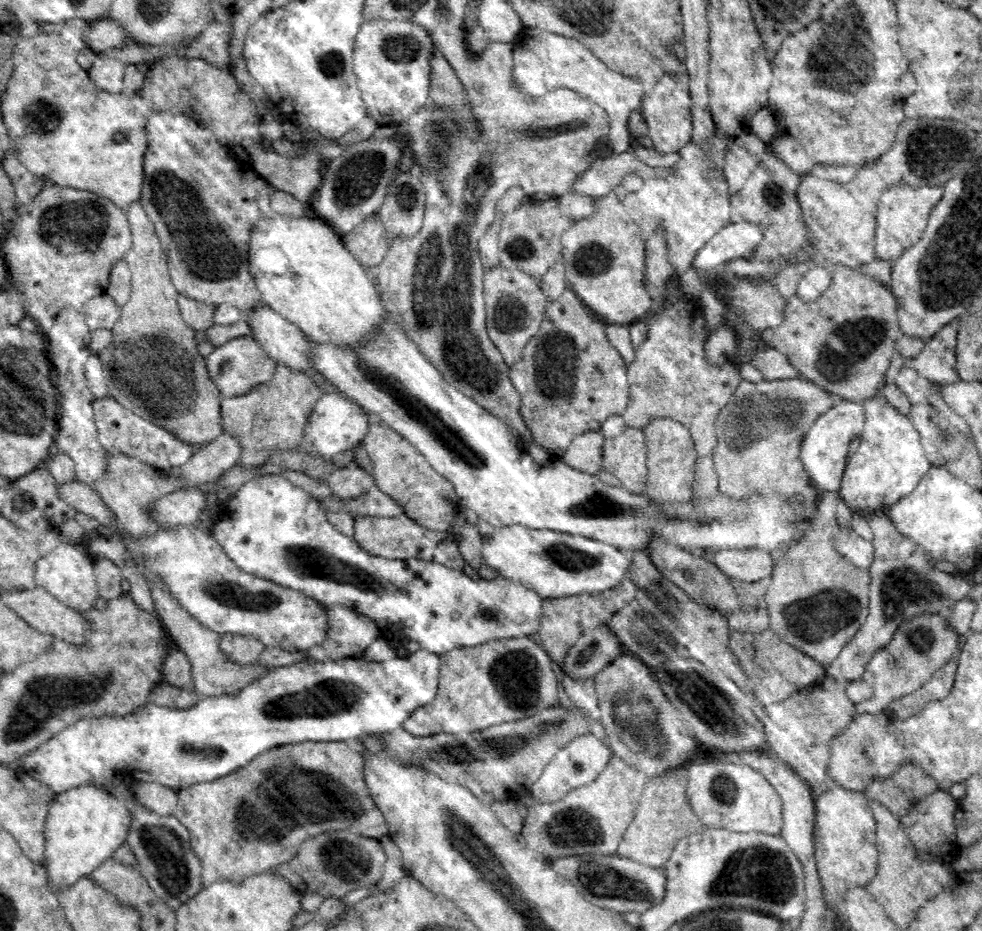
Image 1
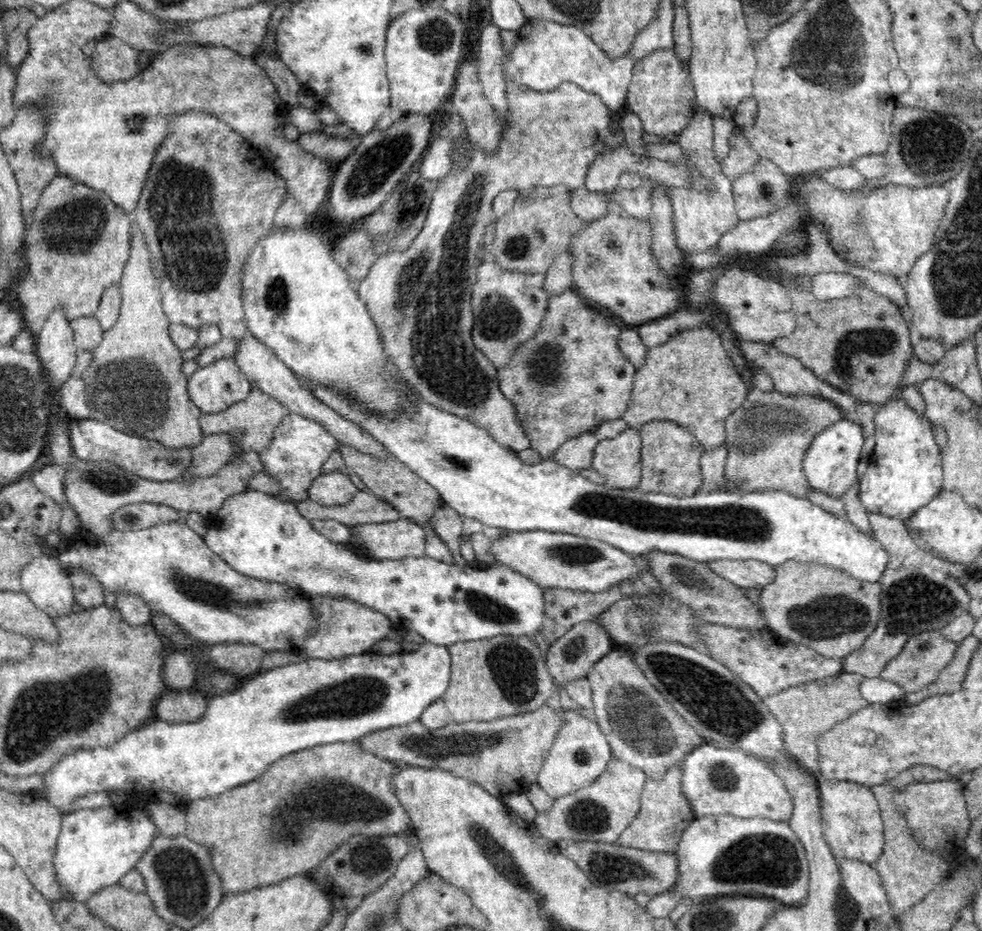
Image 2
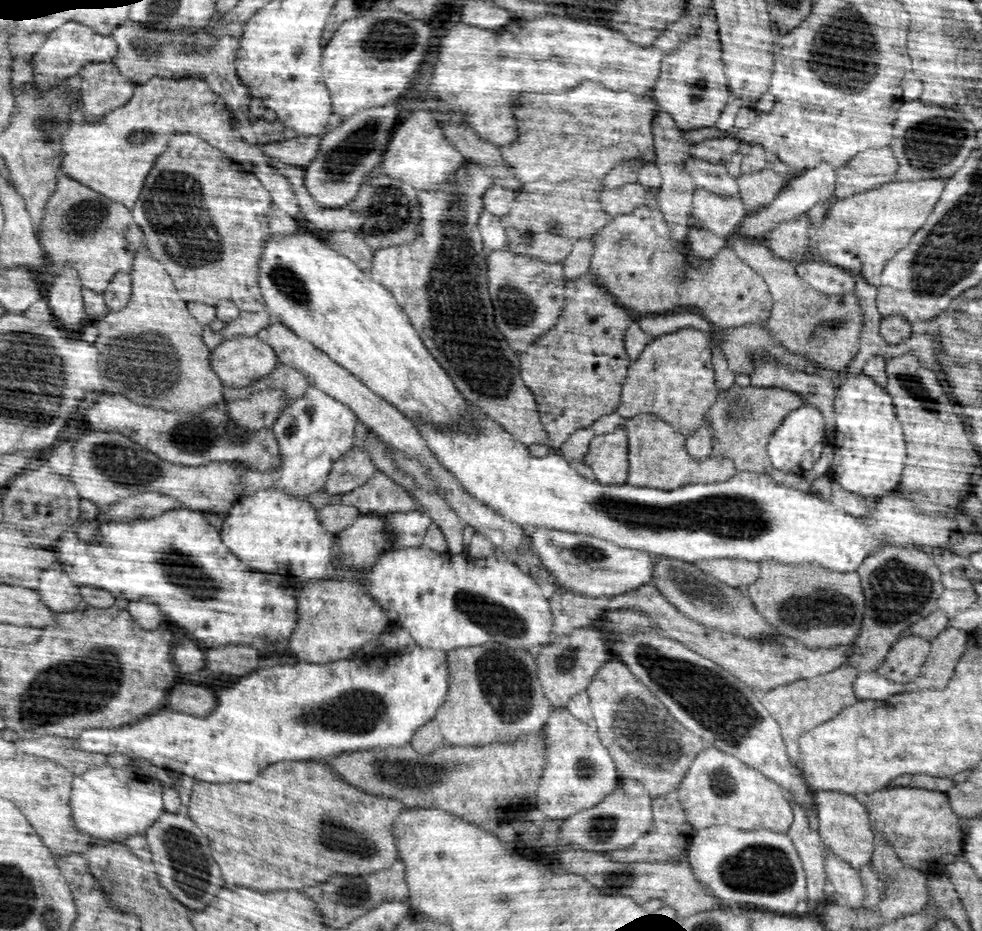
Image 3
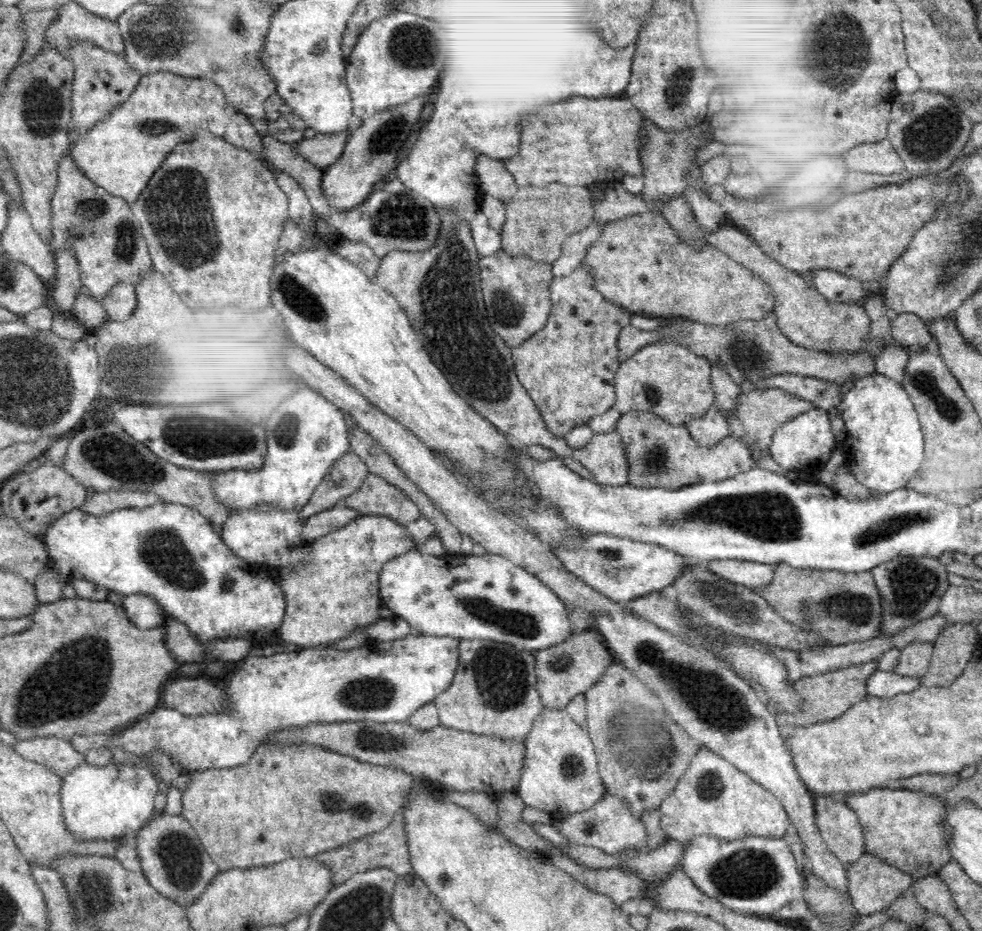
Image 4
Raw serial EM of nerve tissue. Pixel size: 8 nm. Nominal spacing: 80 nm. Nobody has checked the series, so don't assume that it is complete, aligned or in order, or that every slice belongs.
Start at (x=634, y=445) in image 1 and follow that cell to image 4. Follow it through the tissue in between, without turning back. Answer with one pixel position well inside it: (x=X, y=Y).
(x=441, y=290)

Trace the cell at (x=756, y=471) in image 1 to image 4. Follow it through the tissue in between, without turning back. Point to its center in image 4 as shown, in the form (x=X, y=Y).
(x=759, y=414)

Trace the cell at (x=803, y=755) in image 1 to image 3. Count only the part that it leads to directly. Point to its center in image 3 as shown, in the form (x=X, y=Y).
(x=797, y=707)

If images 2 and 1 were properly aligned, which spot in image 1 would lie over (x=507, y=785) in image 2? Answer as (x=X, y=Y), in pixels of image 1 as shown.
(x=496, y=794)

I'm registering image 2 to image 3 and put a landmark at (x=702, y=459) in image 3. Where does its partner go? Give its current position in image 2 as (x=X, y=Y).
(x=719, y=465)

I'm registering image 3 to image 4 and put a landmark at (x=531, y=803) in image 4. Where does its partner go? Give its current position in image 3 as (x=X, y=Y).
(x=544, y=813)

